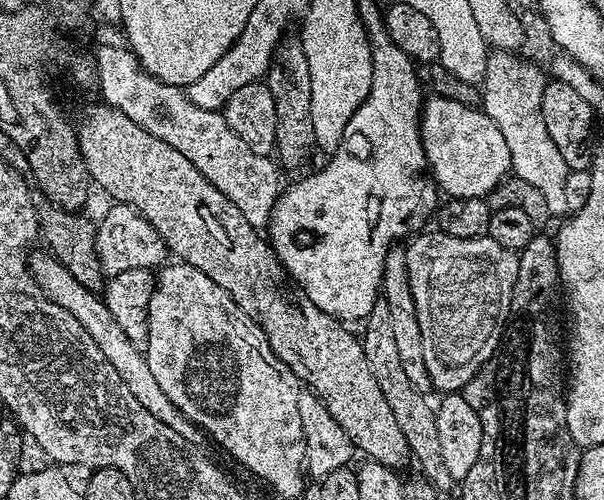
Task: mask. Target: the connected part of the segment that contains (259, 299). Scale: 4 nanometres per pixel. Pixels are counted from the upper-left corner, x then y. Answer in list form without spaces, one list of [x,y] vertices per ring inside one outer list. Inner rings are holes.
[[[97,101],[86,111],[86,123],[78,123],[76,134],[82,160],[86,166],[86,174],[102,191],[107,191],[113,202],[126,203],[134,208],[139,215],[150,223],[150,231],[166,242],[168,250],[174,254],[175,260],[192,265],[200,269],[220,289],[224,289],[260,325],[264,337],[270,342],[274,354],[284,361],[299,380],[307,388],[315,391],[317,398],[327,407],[328,413],[335,419],[337,425],[344,429],[344,433],[351,439],[353,446],[366,454],[367,460],[383,463],[386,467],[401,469],[412,456],[408,441],[404,441],[404,433],[400,433],[400,425],[396,425],[396,416],[388,401],[384,401],[384,393],[376,382],[376,376],[368,366],[368,357],[364,357],[361,342],[353,335],[338,318],[329,310],[312,305],[310,296],[303,295],[293,286],[285,287],[288,276],[282,262],[278,260],[273,247],[265,238],[260,236],[259,228],[248,225],[248,220],[236,205],[206,179],[184,153],[172,149],[168,141],[160,141],[160,137],[152,137],[148,129],[136,125],[132,117],[124,117],[120,109],[110,107],[105,101]]]

